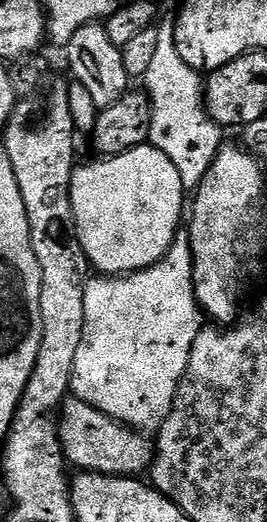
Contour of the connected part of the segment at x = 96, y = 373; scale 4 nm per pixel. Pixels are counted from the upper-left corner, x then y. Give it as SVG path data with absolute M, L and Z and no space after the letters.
M177 233L176 241L172 243L163 260L148 266L144 270L136 270L133 274L121 274L119 276L92 276L89 277L84 288L84 299L86 300L86 320L82 332L82 344L78 344L78 352L74 356L74 368L72 369L71 393L81 398L86 404L98 408L98 412L106 412L116 422L123 422L129 428L140 428L143 422L151 418L163 420L172 406L176 390L180 387L182 376L186 372L186 364L190 360L190 348L192 341L198 336L202 328L202 311L196 304L196 293L194 292L194 256L192 255L192 240L187 233Z

